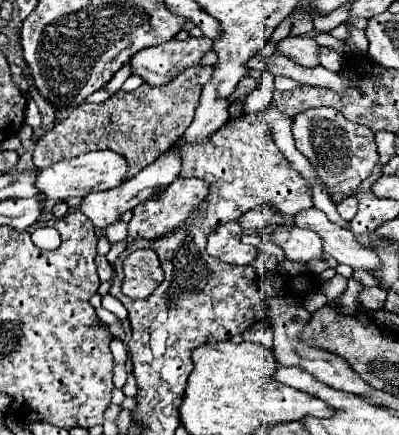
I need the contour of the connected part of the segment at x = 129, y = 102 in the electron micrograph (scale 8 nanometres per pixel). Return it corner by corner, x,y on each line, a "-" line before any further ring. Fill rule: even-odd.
195,65
185,69
163,87
149,87
145,83
131,93
117,91
103,103
83,103
75,109
69,109
69,115
37,141
33,151
35,167
45,169
59,159
75,157
95,149
111,149
127,157
131,163
129,175
133,177
163,151
167,151
175,143
175,137
179,137
189,127
199,105
201,89
211,79
213,67
215,65

